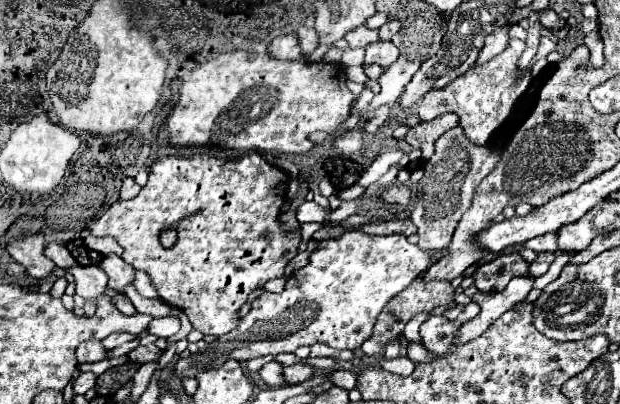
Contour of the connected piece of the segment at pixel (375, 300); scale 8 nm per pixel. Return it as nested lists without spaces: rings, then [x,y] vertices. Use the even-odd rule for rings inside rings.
[[[362,230],[344,232],[340,238],[322,240],[320,248],[310,254],[308,266],[296,270],[284,292],[264,292],[252,302],[250,312],[240,324],[212,342],[202,354],[180,358],[172,364],[178,376],[196,376],[202,370],[220,366],[234,358],[238,362],[258,356],[278,356],[280,352],[294,352],[298,346],[312,346],[326,342],[332,348],[360,348],[362,342],[372,334],[378,314],[382,308],[416,276],[424,274],[444,252],[420,252],[416,244],[410,244],[406,236],[370,236]],[[334,282],[334,284],[332,284]],[[306,300],[314,312],[306,312]],[[372,310],[372,312],[370,312]],[[252,344],[264,344],[264,350],[252,350]]]

